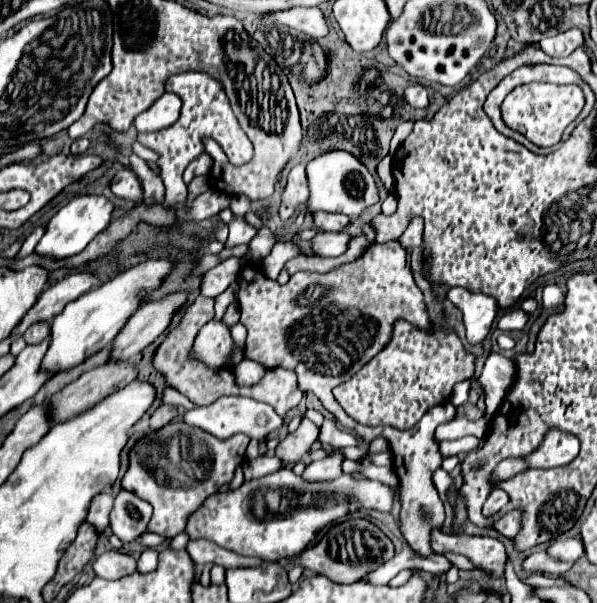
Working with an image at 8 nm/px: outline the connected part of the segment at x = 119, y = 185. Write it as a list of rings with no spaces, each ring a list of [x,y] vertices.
[[[124,168],[120,170],[114,180],[112,180],[112,192],[118,196],[118,198],[124,198],[128,202],[132,202],[134,206],[140,206],[144,202],[144,190],[140,186],[140,180],[138,176],[130,170],[130,168]]]

